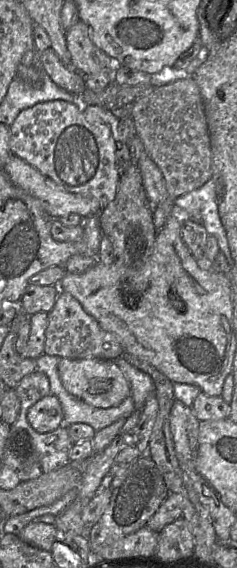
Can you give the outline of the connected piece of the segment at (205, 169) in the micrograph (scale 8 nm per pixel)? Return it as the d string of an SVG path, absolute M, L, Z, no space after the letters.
M182 78L162 83L135 100L130 106L130 115L135 134L163 177L165 195L153 208L153 223L159 230L172 214L178 197L212 179L212 154L203 98L193 78Z

